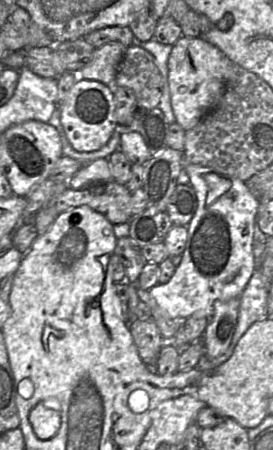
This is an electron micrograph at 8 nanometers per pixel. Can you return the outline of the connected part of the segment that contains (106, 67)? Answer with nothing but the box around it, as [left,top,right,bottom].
[71,41,126,86]

